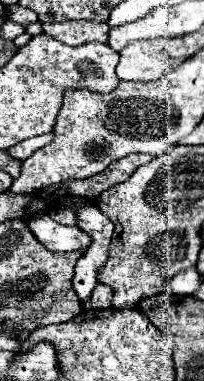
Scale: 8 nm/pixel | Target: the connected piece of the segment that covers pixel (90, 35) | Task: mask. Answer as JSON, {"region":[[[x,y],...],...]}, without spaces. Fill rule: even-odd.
{"region":[[[54,22],[54,24],[42,24],[44,34],[56,38],[62,44],[78,46],[84,42],[108,42],[108,24],[98,22]]]}

